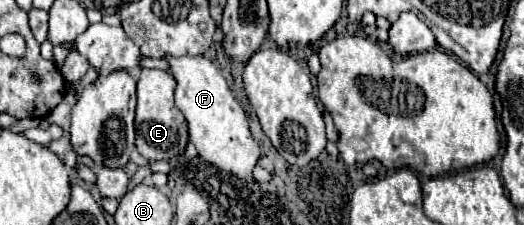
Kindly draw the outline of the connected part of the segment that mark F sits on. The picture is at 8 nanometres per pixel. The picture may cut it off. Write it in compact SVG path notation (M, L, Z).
M198 55L198 57L166 57L170 63L170 73L178 81L176 87L176 107L184 113L188 121L190 131L190 143L198 149L198 155L218 167L220 171L226 171L230 175L236 175L244 183L256 183L254 179L254 167L260 161L260 145L252 137L246 113L242 105L234 99L234 93L230 91L226 79L216 69L216 65Z

